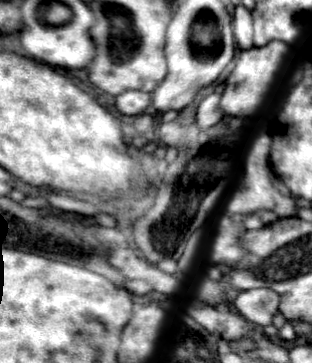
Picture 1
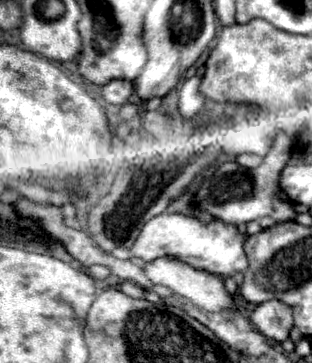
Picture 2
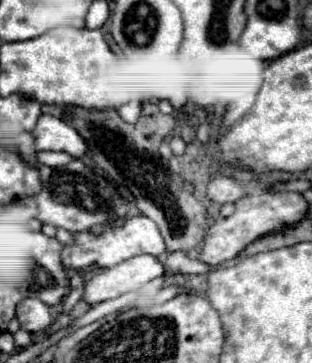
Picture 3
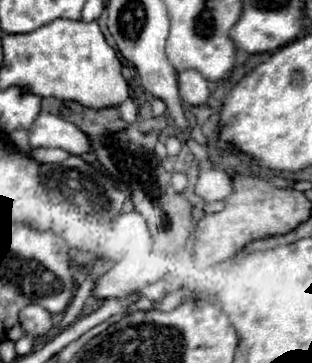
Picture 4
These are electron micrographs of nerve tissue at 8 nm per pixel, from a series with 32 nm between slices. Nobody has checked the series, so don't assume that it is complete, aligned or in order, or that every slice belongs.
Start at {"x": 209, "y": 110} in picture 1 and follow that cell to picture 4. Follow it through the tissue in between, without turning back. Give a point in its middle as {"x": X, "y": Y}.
{"x": 128, "y": 110}

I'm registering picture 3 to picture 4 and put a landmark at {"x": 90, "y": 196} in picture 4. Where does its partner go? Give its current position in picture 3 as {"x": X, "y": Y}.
{"x": 98, "y": 200}

